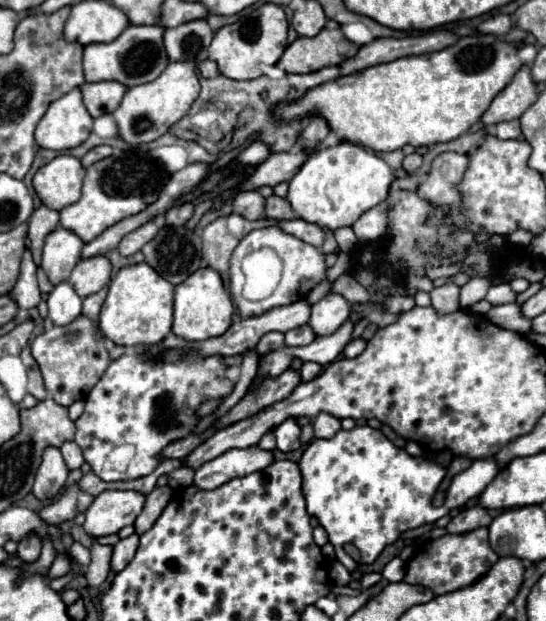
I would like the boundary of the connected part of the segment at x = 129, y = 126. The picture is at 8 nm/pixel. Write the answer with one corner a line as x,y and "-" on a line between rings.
172,61
156,81
128,89
120,107
112,113
120,127
120,137
130,145
162,137
176,121
180,121
188,113
198,93
200,93
200,83
198,83
196,65
188,65
188,61

